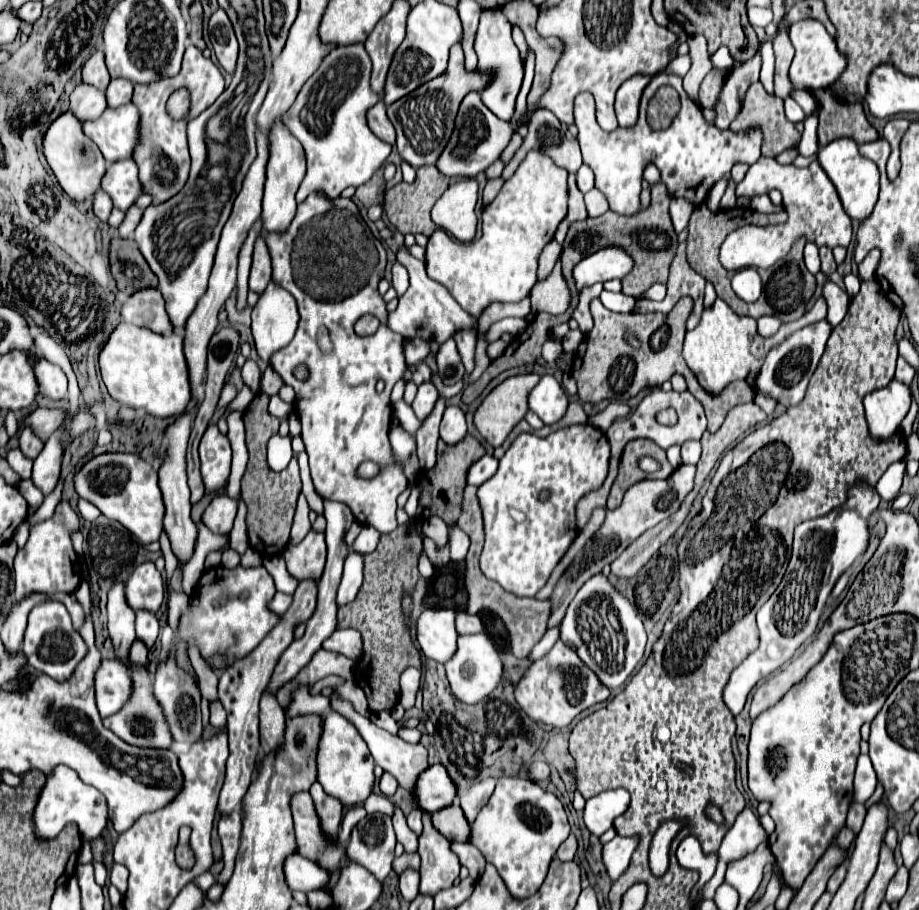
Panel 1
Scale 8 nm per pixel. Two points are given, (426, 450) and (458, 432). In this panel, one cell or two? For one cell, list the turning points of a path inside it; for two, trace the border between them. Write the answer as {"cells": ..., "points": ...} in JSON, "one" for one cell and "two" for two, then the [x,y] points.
{"cells":"two","points":[[440,442],[439,427],[442,423],[442,418],[444,416],[444,412],[446,411],[448,403]]}

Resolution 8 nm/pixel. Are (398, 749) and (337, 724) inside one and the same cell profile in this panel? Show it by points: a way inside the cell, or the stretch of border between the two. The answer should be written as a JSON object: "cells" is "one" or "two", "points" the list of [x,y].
{"cells":"two","points":[[332,709],[348,718],[356,726],[362,738],[366,741],[376,766]]}

